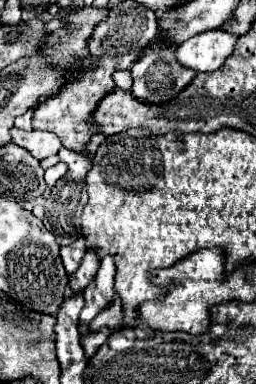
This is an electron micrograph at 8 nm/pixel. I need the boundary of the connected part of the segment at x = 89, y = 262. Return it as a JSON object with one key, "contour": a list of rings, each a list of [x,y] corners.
{"contour":[[[88,251],[84,255],[84,261],[82,261],[80,269],[70,275],[70,289],[72,289],[72,293],[82,293],[94,281],[94,277],[98,273],[98,263],[100,261],[98,261],[98,255],[94,251]]]}

